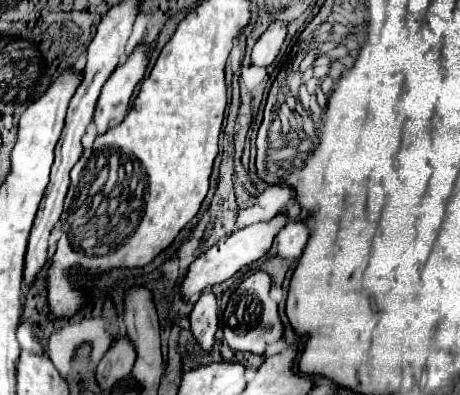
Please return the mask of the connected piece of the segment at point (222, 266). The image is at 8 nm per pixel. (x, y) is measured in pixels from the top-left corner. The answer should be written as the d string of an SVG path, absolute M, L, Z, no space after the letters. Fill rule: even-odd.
M278 214L274 216L270 222L256 222L256 224L250 224L246 228L240 228L236 232L232 232L226 240L220 240L216 246L212 246L208 252L204 252L202 256L198 256L182 286L180 286L180 292L182 292L182 298L184 300L196 300L204 288L208 286L214 286L214 284L220 284L220 282L226 282L228 278L232 278L236 272L240 270L246 270L250 264L254 264L256 260L260 260L262 256L266 256L266 252L272 248L272 240L274 236L290 222L300 222L302 218L296 216L296 218L290 218L288 214Z

